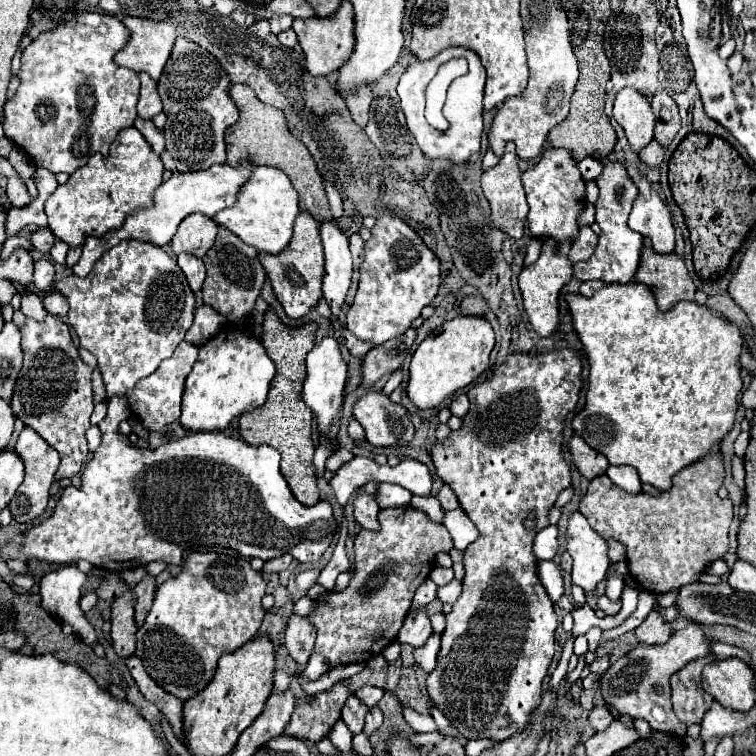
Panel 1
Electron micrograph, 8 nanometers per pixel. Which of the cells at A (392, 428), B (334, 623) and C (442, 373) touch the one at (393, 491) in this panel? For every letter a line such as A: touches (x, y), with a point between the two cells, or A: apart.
A: apart
B: touches (395, 507)
C: apart

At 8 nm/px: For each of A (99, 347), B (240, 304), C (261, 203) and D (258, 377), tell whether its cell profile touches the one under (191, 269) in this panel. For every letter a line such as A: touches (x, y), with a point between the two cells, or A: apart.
A: touches (184, 275)
B: touches (206, 273)
C: apart
D: apart

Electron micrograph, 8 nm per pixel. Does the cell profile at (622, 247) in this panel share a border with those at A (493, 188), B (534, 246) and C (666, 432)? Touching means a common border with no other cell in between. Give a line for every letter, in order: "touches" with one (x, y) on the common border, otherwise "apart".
A: apart
B: apart
C: touches (618, 283)

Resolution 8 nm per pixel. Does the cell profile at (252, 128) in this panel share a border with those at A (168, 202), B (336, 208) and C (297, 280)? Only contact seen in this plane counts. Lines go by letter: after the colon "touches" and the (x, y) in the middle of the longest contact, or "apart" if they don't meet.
A: touches (241, 159)
B: touches (327, 198)
C: touches (311, 214)

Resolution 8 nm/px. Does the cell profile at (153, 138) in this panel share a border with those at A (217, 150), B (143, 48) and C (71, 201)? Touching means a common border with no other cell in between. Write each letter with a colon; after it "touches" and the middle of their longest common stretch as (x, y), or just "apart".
A: touches (164, 140)
B: apart
C: touches (146, 141)

